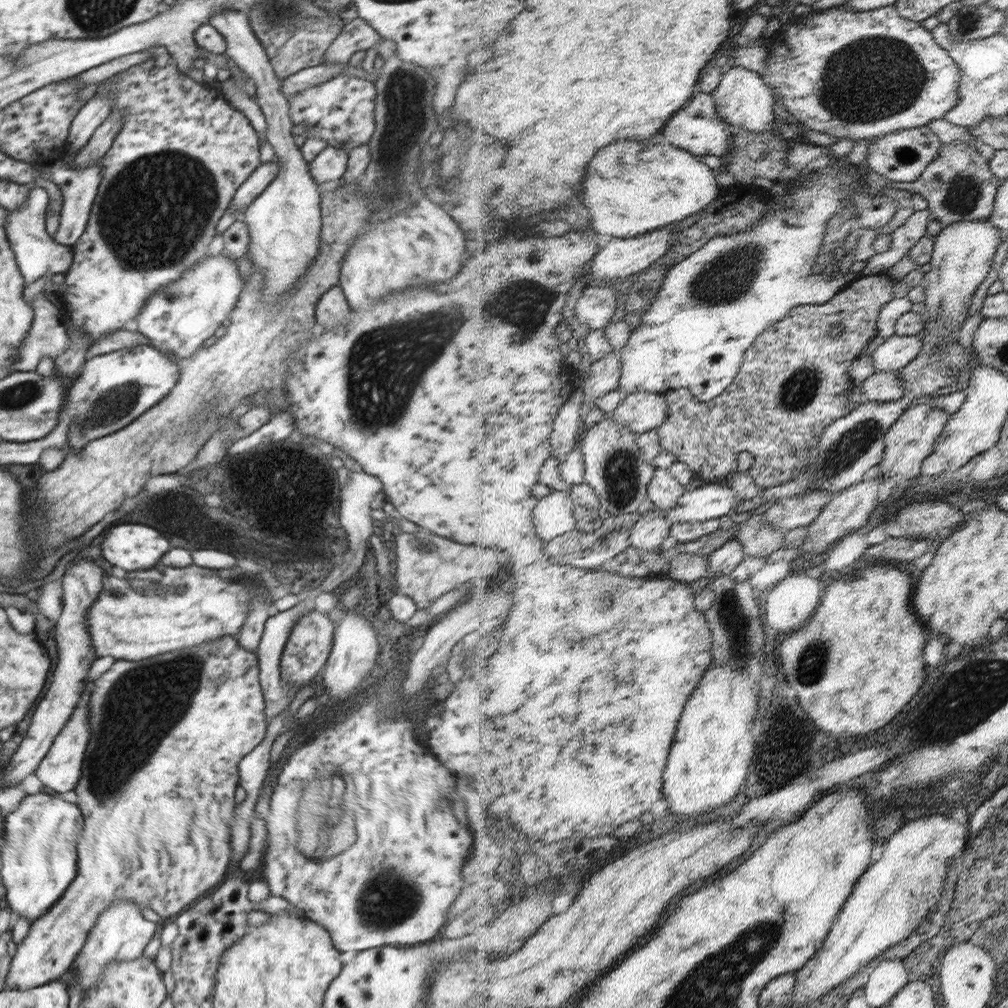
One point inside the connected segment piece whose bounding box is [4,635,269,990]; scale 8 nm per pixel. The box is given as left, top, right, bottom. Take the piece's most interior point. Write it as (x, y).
(160, 847)

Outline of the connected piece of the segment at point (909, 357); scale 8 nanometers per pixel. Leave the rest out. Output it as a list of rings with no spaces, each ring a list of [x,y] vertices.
[[[922,333],[910,337],[894,335],[872,354],[875,371],[902,372],[916,360],[922,346]]]

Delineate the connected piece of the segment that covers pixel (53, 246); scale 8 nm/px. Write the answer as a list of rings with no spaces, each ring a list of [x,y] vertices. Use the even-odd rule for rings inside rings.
[[[30,186],[28,199],[20,209],[6,209],[6,234],[10,240],[10,246],[16,254],[16,262],[25,283],[30,284],[43,274],[66,273],[73,261],[73,249],[57,243],[48,232],[46,232],[44,215],[49,205],[49,196],[42,187]]]

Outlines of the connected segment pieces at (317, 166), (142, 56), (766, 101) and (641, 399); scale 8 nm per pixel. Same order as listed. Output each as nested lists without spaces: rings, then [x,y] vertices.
[[[328,145],[308,163],[309,172],[317,183],[338,180],[346,172],[348,157],[348,150]]]
[[[146,49],[146,53],[142,51],[120,56],[120,58],[114,58],[114,60],[110,60],[110,62],[96,66],[96,68],[90,68],[90,70],[86,70],[86,72],[81,72],[77,76],[74,76],[74,79],[84,86],[88,86],[92,83],[104,83],[110,77],[114,77],[127,68],[146,62],[148,58],[153,58],[152,52],[149,52],[148,49]]]
[[[744,66],[732,67],[723,76],[715,97],[720,115],[737,131],[743,128],[757,134],[760,132],[772,133],[781,126],[780,121],[776,118],[776,112],[774,112],[774,104],[777,101],[774,90],[759,71],[750,70]]]
[[[636,392],[622,401],[613,414],[616,421],[628,423],[632,431],[644,434],[662,426],[670,416],[670,399],[666,393]]]

